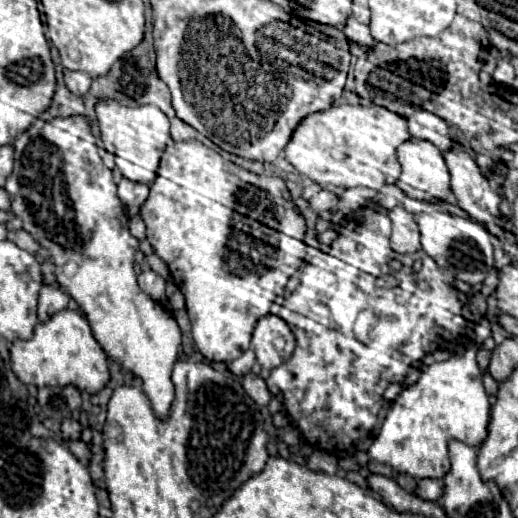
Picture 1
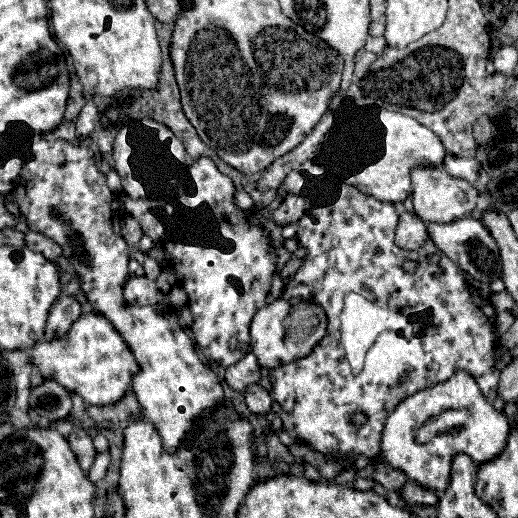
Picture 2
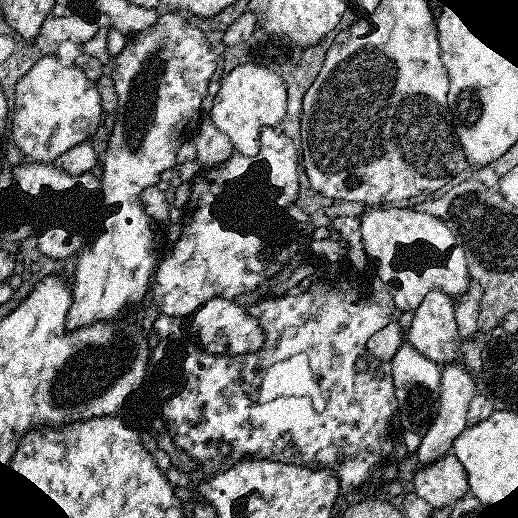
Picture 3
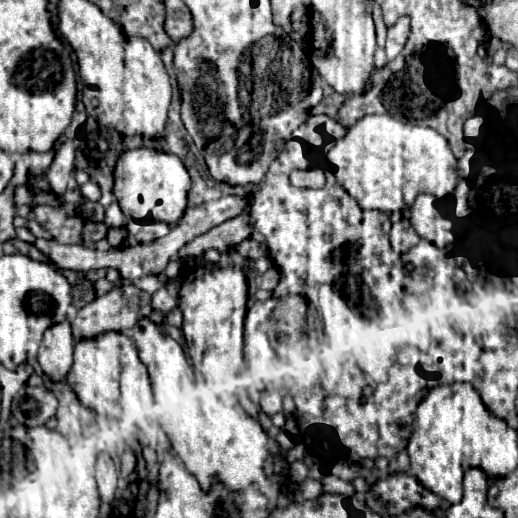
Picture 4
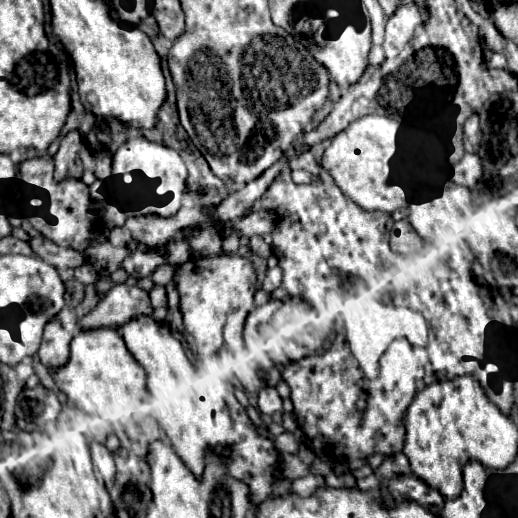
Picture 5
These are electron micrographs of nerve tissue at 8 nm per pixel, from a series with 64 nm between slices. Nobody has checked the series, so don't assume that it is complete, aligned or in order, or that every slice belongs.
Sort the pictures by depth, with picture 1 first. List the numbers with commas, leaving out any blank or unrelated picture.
1, 3, 2, 5, 4

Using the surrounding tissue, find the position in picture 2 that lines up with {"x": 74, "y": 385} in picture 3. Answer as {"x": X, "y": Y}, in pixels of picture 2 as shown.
{"x": 211, "y": 478}

